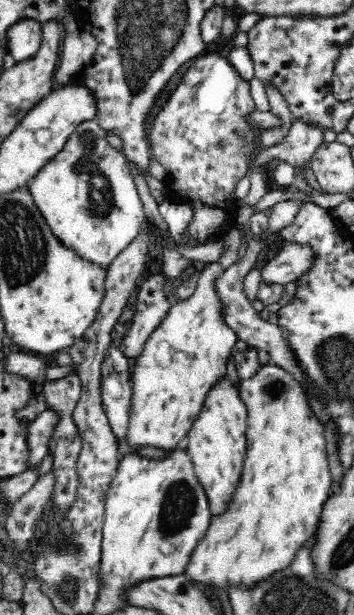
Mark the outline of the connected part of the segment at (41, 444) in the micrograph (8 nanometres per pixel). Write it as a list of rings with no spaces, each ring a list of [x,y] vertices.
[[[49,407],[38,413],[32,420],[28,435],[29,468],[35,464],[39,465],[43,458],[48,455],[49,443],[51,443],[51,437],[55,433],[59,421],[61,421],[59,410]]]

